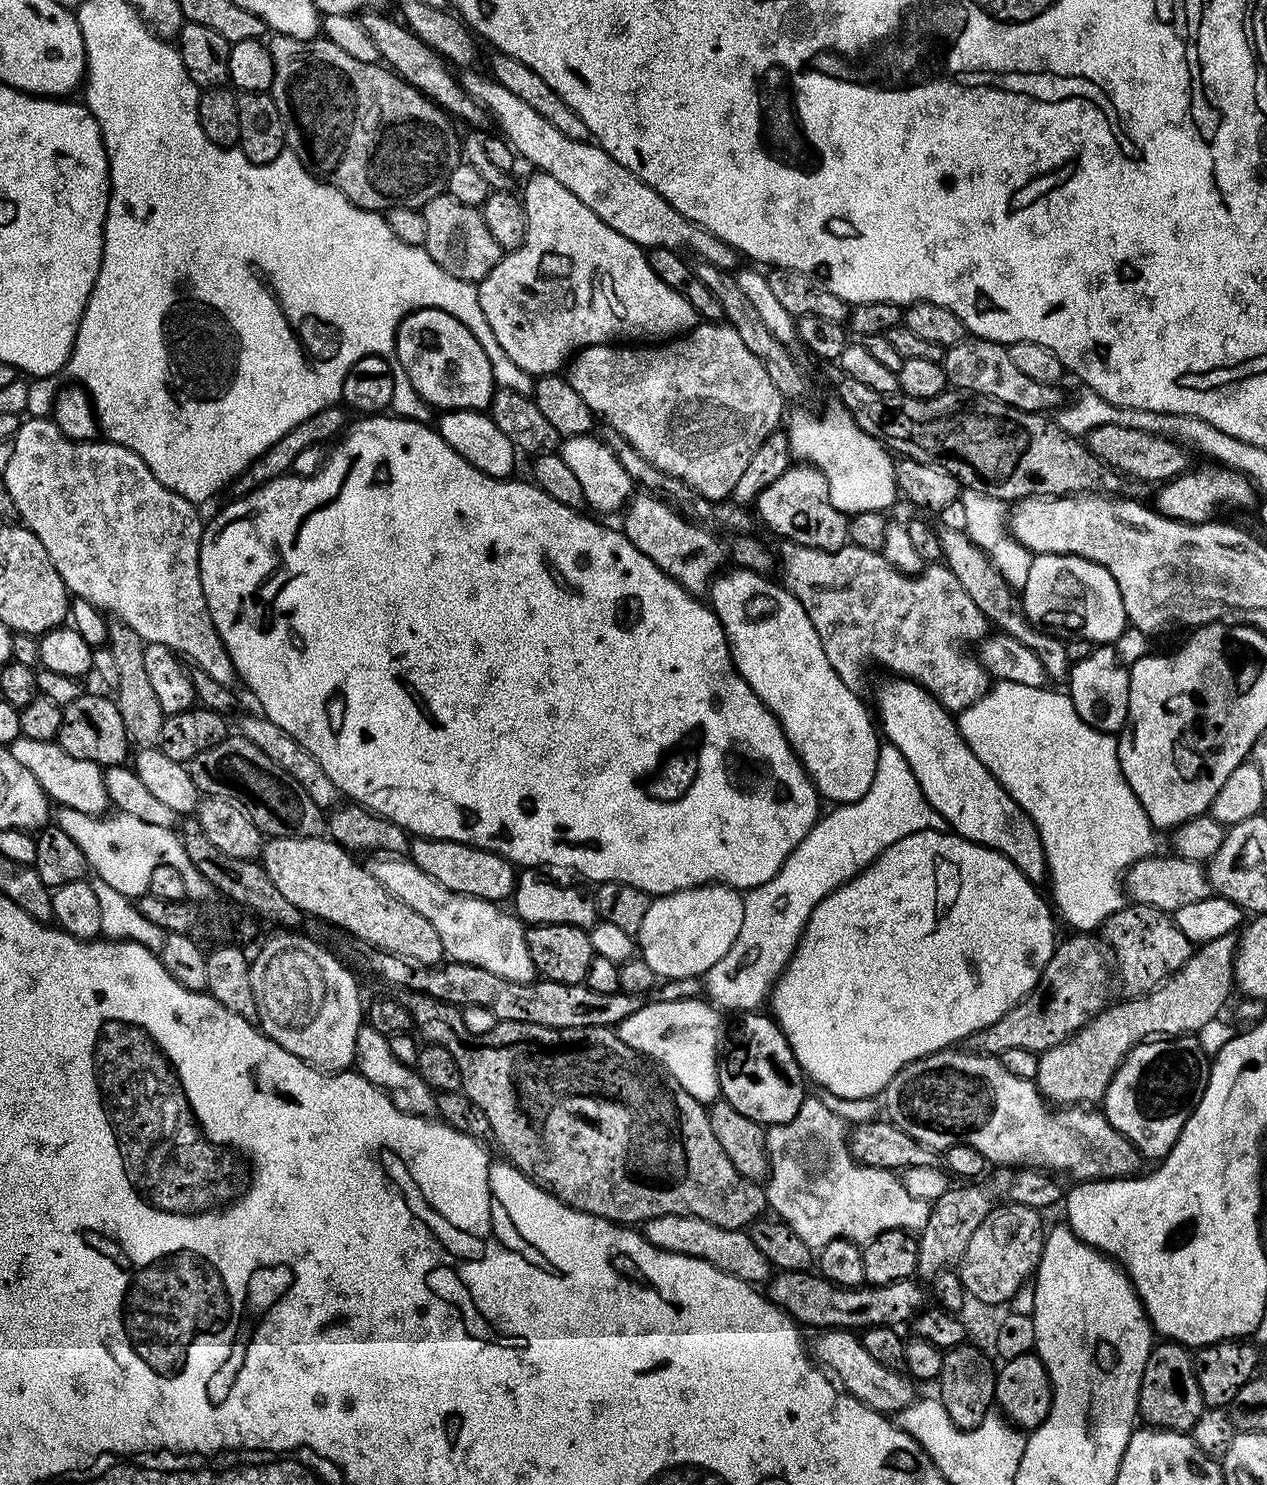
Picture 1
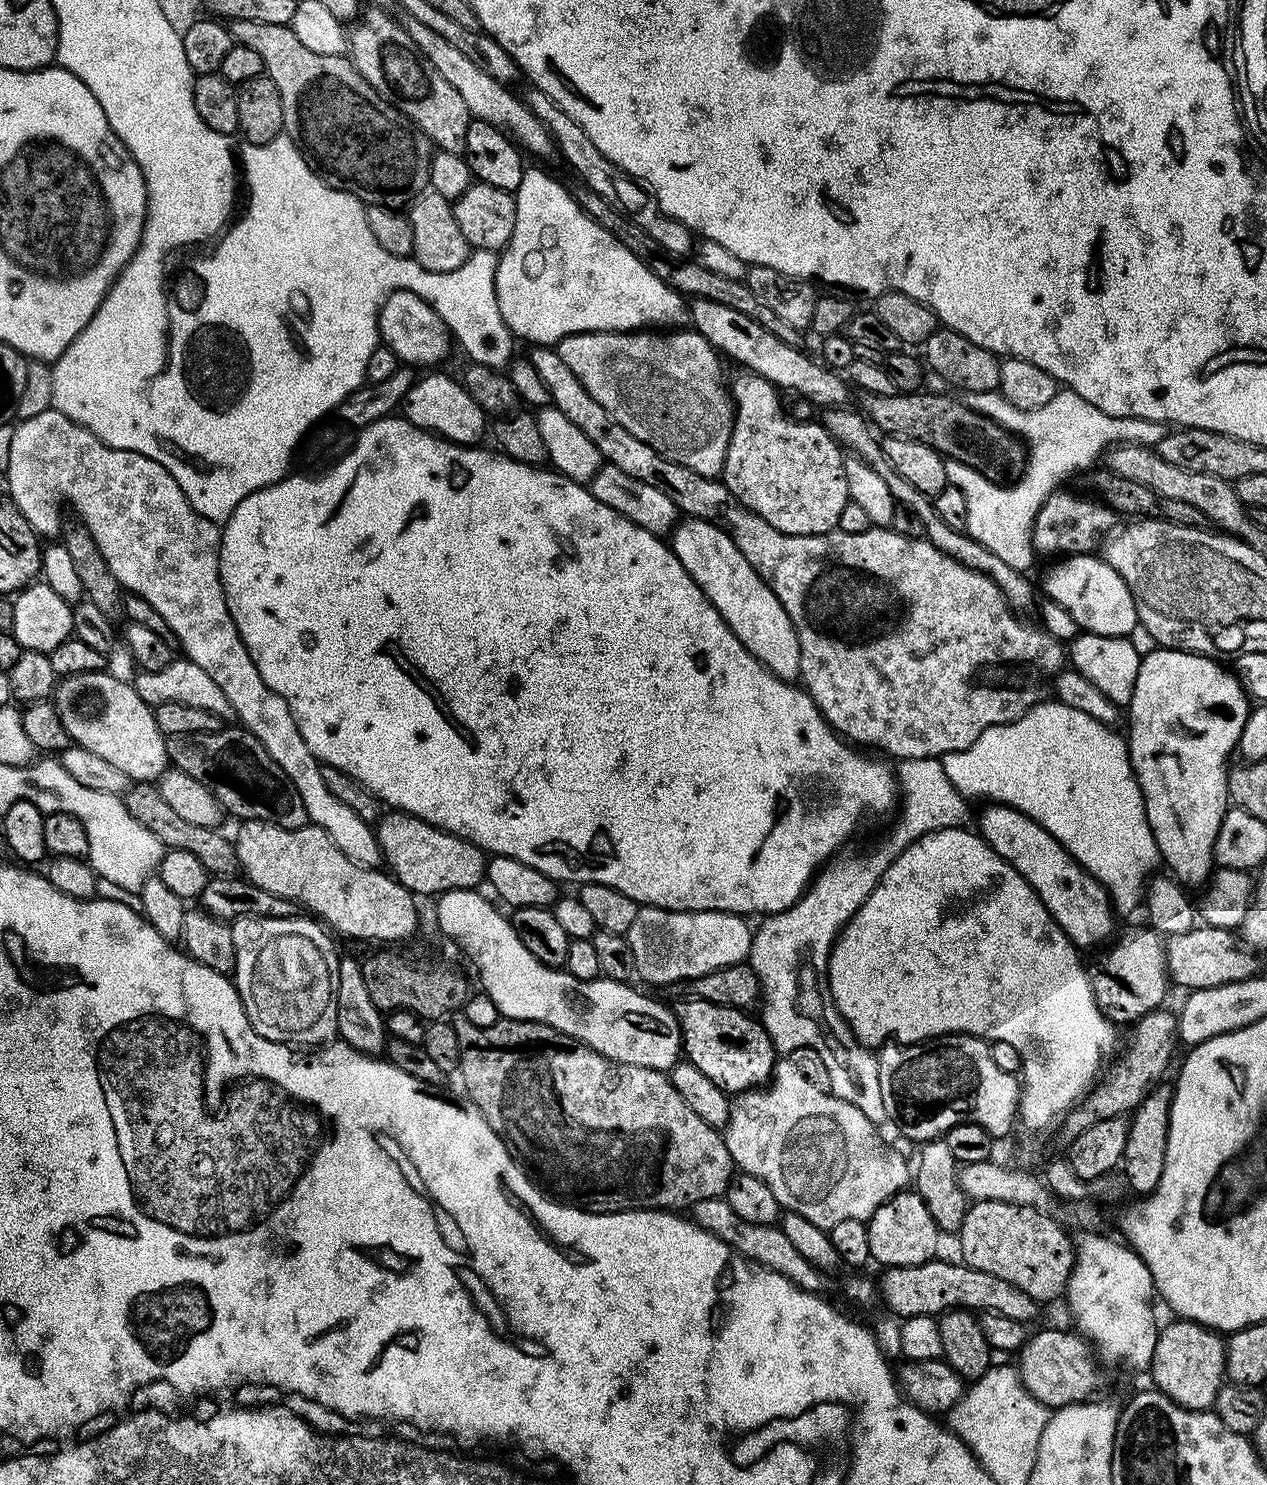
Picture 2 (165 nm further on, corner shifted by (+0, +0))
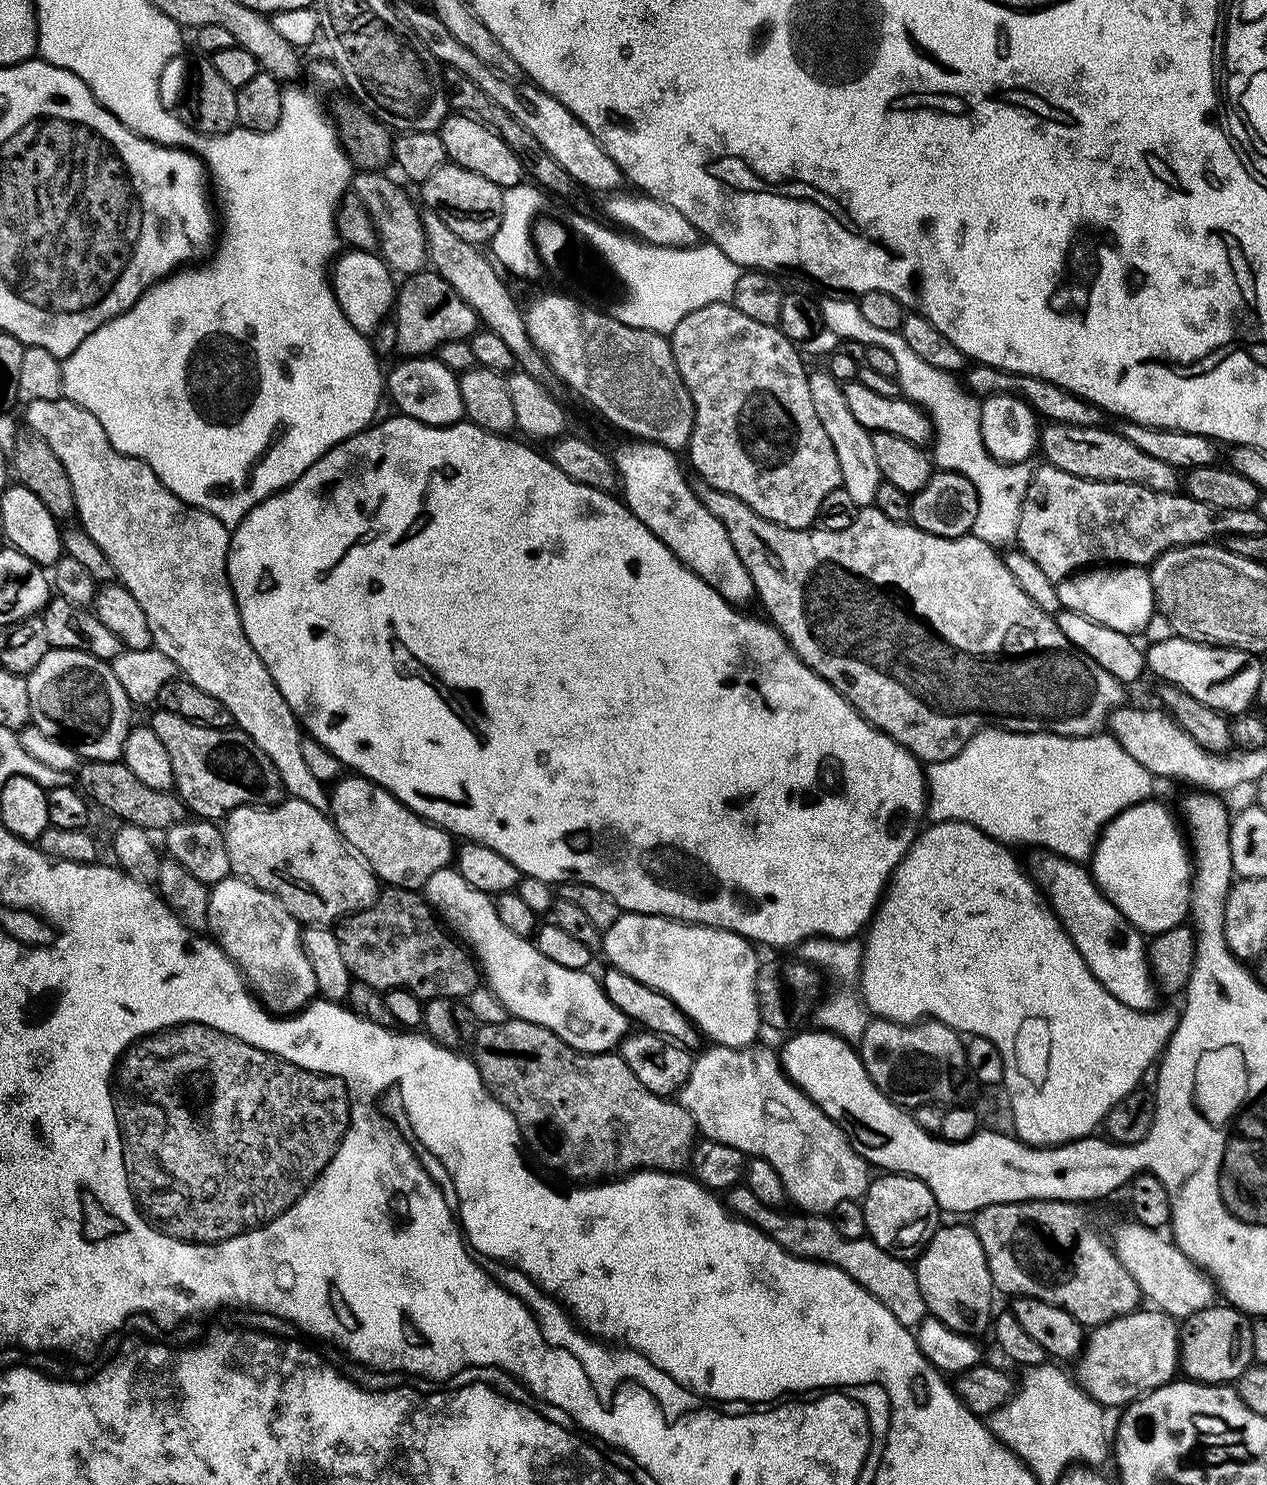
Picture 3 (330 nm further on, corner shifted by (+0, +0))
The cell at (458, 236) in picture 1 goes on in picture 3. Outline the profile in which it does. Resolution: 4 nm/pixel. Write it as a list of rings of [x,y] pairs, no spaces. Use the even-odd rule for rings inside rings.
[[[360,170],[353,175],[350,185],[351,191],[366,206],[370,218],[376,227],[380,239],[379,255],[383,256],[385,264],[393,273],[401,277],[413,276],[416,272],[425,271],[428,259],[428,243],[424,233],[424,218],[417,201],[408,197],[404,188],[399,188],[390,177],[384,176],[380,170]],[[416,204],[417,208],[416,209]]]

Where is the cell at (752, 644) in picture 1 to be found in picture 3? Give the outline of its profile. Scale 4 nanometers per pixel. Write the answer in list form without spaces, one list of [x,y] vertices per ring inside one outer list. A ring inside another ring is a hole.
[[[628,442],[614,452],[614,463],[618,473],[618,484],[624,493],[622,499],[635,514],[638,522],[646,526],[677,556],[691,572],[698,574],[722,598],[737,606],[753,603],[756,587],[726,534],[726,526],[702,506],[696,497],[693,485],[684,481],[684,472],[676,461],[677,453],[660,444]]]

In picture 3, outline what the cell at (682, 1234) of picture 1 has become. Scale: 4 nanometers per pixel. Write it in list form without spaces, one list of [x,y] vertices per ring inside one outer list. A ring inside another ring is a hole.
[[[743,1186],[727,1189],[722,1200],[733,1216],[762,1230],[768,1239],[778,1242],[782,1250],[794,1254],[799,1260],[816,1260],[819,1264],[829,1264],[850,1274],[850,1278],[874,1294],[874,1298],[878,1298],[878,1302],[882,1302],[882,1306],[886,1306],[886,1310],[890,1310],[890,1314],[894,1314],[894,1318],[898,1318],[904,1328],[914,1330],[928,1317],[926,1298],[922,1298],[916,1269],[907,1259],[882,1250],[882,1246],[867,1238],[842,1238],[842,1234],[834,1230],[834,1222],[827,1215],[799,1210],[788,1212],[784,1208],[766,1206]]]

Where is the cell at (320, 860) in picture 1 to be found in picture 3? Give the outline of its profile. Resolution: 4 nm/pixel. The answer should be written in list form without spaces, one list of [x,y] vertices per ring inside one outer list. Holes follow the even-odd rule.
[[[285,798],[275,808],[242,806],[228,813],[222,827],[232,875],[275,894],[301,925],[335,925],[344,917],[371,906],[382,891],[370,862],[366,862],[366,858],[362,858],[362,854],[358,854],[358,850],[350,846],[346,838],[342,838],[331,819],[321,809],[310,806],[310,802]]]

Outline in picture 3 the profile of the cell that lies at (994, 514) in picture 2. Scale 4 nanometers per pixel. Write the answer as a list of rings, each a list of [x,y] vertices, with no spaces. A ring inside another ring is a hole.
[[[836,298],[840,300],[824,300],[819,301],[818,304],[818,312],[822,317],[822,324],[829,328],[830,331],[833,332],[834,335],[840,336],[839,339],[841,341],[853,340],[854,342],[860,342],[867,346],[882,346],[882,350],[888,351],[889,354],[894,358],[894,363],[898,365],[898,374],[896,375],[896,379],[902,382],[902,395],[904,399],[911,400],[913,404],[919,406],[919,408],[924,411],[928,416],[929,422],[932,423],[932,435],[934,437],[934,443],[930,448],[930,455],[934,461],[935,467],[937,469],[943,470],[945,472],[957,472],[958,474],[962,474],[966,478],[970,478],[970,482],[974,482],[974,490],[978,494],[978,518],[974,518],[974,526],[971,530],[971,535],[977,536],[978,538],[982,538],[982,542],[986,542],[987,544],[992,545],[993,548],[1000,550],[1004,547],[1003,544],[1010,544],[1006,546],[1012,546],[1016,544],[1016,535],[1018,534],[1018,518],[1020,517],[1020,511],[1022,510],[1022,502],[1026,498],[1026,490],[1030,486],[1030,482],[1032,481],[1033,469],[1029,467],[1027,463],[1021,464],[1001,464],[1000,461],[995,460],[995,458],[990,455],[990,453],[986,450],[986,446],[982,442],[982,430],[980,429],[980,400],[977,397],[973,396],[971,391],[963,383],[960,384],[953,376],[953,373],[943,372],[942,370],[934,370],[934,366],[930,366],[930,362],[924,361],[920,355],[918,355],[913,348],[906,343],[906,338],[900,332],[891,332],[890,330],[881,330],[873,326],[873,324],[863,316],[862,310],[860,309],[859,303],[855,299],[852,298]]]

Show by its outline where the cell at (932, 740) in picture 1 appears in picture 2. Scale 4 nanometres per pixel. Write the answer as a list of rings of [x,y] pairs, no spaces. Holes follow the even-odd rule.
[[[989,803],[980,812],[978,832],[1005,862],[1022,874],[1034,894],[1038,894],[1042,906],[1046,906],[1050,918],[1054,918],[1056,925],[1064,931],[1064,937],[1077,949],[1095,949],[1113,935],[1114,909],[1108,891],[1064,849],[1058,838],[1038,826],[1038,822],[1023,816],[1009,804]]]

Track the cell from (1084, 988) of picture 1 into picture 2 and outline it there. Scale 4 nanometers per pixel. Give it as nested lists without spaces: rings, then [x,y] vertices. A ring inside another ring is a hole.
[[[1141,924],[1126,925],[1120,932],[1120,940],[1113,939],[1100,950],[1105,952],[1097,951],[1092,965],[1089,963],[1086,968],[1096,1004],[1104,1017],[1117,1026],[1131,1026],[1146,1014],[1157,1011],[1170,989],[1165,941],[1155,928]]]

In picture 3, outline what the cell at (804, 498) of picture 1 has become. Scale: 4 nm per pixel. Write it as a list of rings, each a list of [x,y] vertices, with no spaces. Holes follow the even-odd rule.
[[[731,302],[702,306],[702,310],[694,310],[686,314],[686,318],[682,318],[678,326],[674,326],[670,339],[678,374],[694,402],[696,411],[696,427],[693,428],[692,438],[688,441],[686,455],[692,463],[693,470],[700,475],[699,479],[711,488],[717,488],[726,494],[734,494],[734,498],[742,498],[742,502],[746,502],[750,510],[754,510],[770,522],[782,525],[783,528],[813,527],[816,524],[818,508],[822,506],[826,494],[830,494],[830,490],[841,487],[842,470],[838,466],[838,454],[834,454],[834,446],[830,443],[822,422],[818,422],[818,414],[814,414],[814,401],[810,398],[808,382],[809,369],[804,368],[804,360],[796,349],[799,347],[793,341],[786,339],[777,325],[754,322],[754,318],[742,314],[742,310],[735,308]]]

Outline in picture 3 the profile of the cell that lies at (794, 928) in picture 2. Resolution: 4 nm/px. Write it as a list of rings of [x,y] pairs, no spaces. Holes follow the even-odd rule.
[[[813,938],[799,945],[799,955],[813,968],[828,976],[838,987],[832,993],[825,995],[815,1009],[815,1019],[820,1019],[821,1029],[833,1032],[849,1042],[859,1042],[862,1034],[866,1034],[866,1026],[870,1013],[857,992],[860,978],[860,965],[864,962],[864,945],[859,939],[829,940],[827,938]],[[801,952],[801,953],[800,953]],[[828,975],[828,976],[827,976]]]

